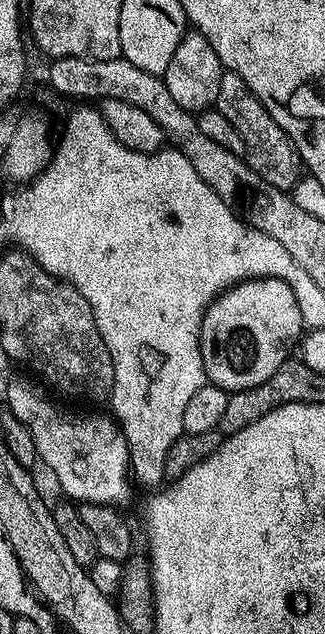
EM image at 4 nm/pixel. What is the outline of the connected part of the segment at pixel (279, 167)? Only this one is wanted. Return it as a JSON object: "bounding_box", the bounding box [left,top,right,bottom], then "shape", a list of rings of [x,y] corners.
{"bounding_box":[214,71,302,191],"shape":[[[227,71],[221,72],[218,99],[214,107],[219,113],[226,115],[226,119],[230,119],[234,131],[238,131],[238,135],[242,135],[243,156],[246,158],[248,166],[258,175],[262,175],[262,179],[266,179],[266,183],[270,183],[274,187],[285,191],[295,189],[297,181],[302,176],[302,162],[298,151],[288,138],[288,133],[282,131],[282,127],[278,127],[278,123],[274,123],[270,111],[266,111],[266,107],[257,99],[254,91],[250,91],[250,87],[246,87],[246,79],[242,79],[242,75]]]}

